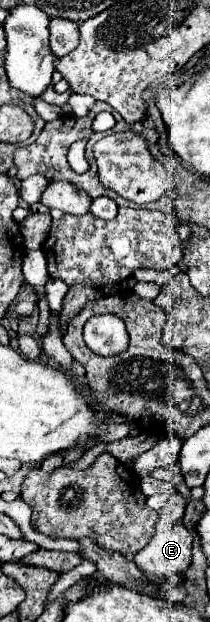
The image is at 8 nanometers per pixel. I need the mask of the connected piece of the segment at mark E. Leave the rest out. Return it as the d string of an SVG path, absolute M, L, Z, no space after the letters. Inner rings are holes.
M174 494L168 498L168 502L162 506L160 510L160 520L156 524L156 532L150 540L150 544L146 544L136 556L134 562L136 566L148 574L148 576L166 576L170 572L186 572L188 566L192 564L192 534L186 530L182 518L184 518L184 508L186 508L186 498L182 498L180 494Z

